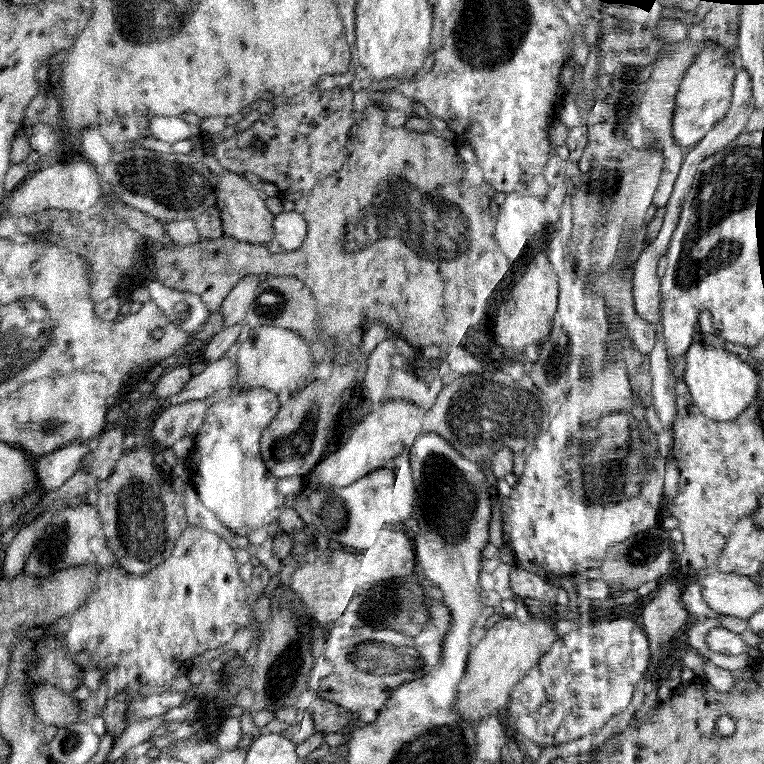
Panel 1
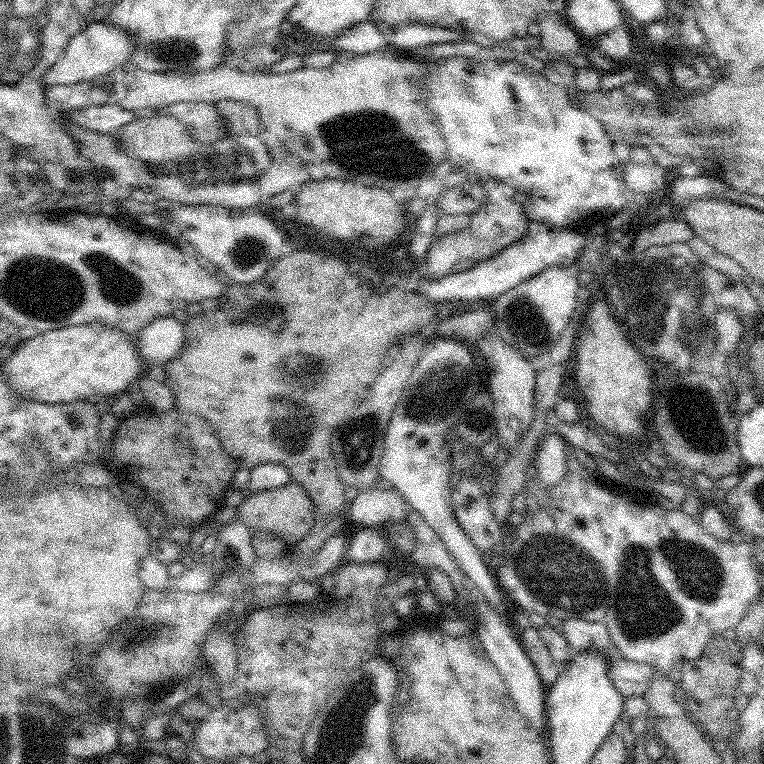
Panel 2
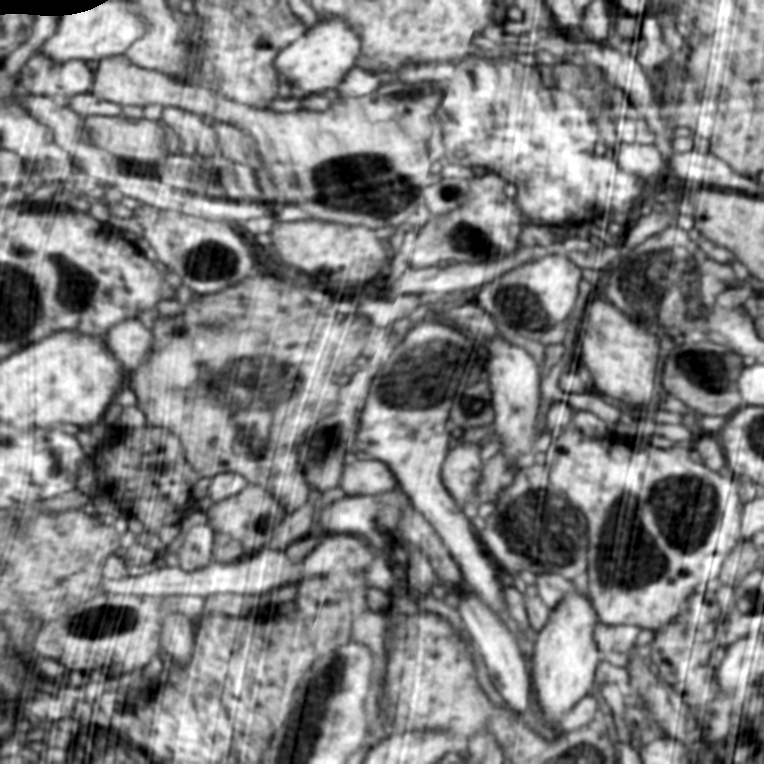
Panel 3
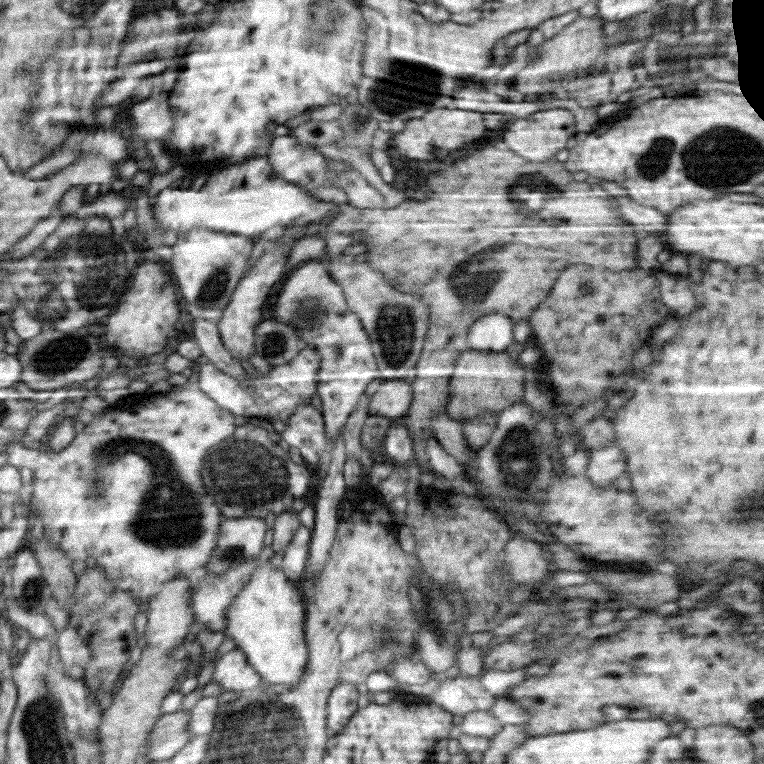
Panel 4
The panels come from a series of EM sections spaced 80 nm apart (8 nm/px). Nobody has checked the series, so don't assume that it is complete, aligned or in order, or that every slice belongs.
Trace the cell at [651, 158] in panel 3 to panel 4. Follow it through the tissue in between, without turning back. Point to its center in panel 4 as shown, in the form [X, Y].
[151, 119]

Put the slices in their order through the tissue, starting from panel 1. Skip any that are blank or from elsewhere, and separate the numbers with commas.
1, 4, 2, 3

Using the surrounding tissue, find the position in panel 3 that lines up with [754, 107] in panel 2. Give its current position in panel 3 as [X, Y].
[732, 67]

